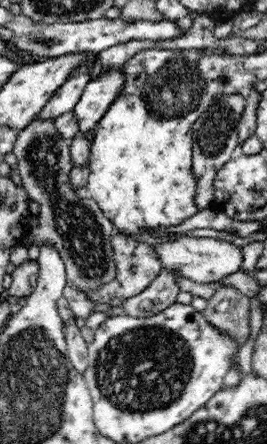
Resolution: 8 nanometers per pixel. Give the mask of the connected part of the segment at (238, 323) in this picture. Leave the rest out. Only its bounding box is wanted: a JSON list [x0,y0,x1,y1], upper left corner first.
[202,287,251,349]

